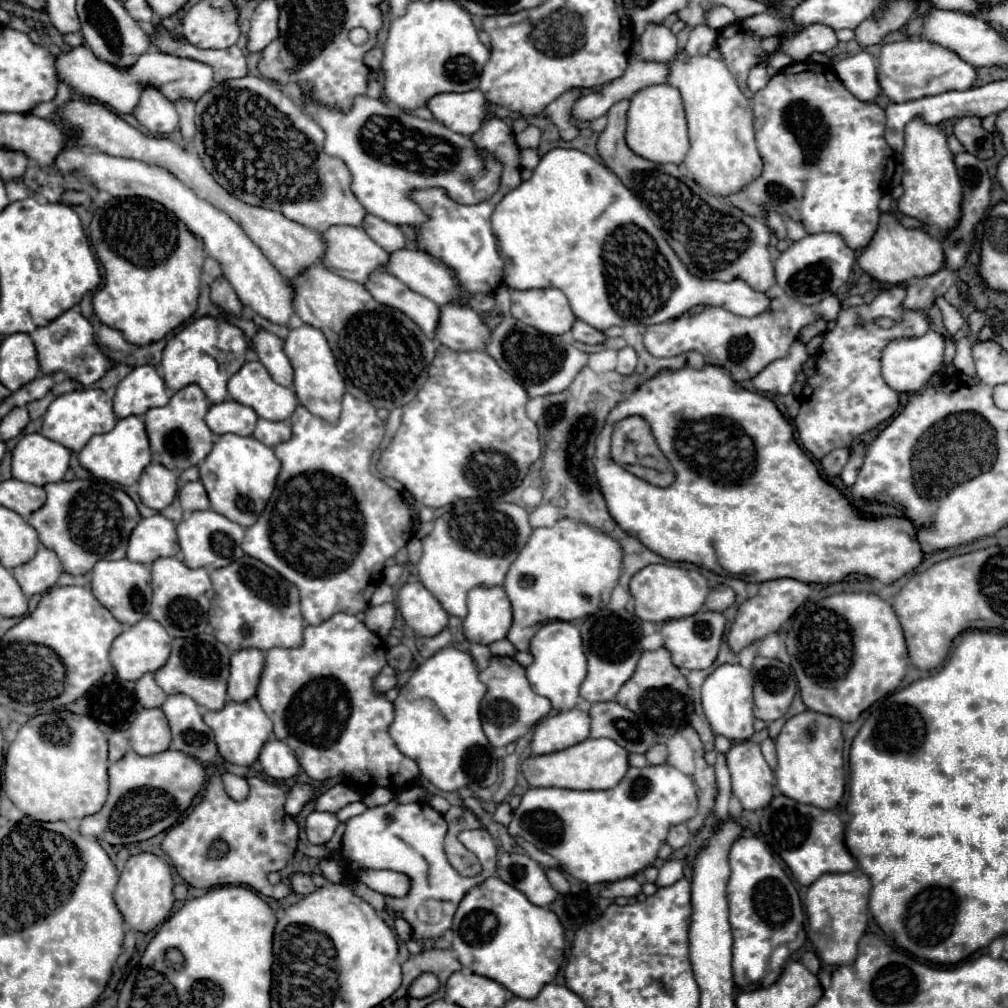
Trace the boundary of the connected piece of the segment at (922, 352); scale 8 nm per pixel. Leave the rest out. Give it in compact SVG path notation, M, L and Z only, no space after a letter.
M928 331L924 337L916 339L890 341L882 353L882 377L888 381L892 389L900 393L918 393L934 379L934 375L940 373L942 351L944 351L944 335L938 331Z

